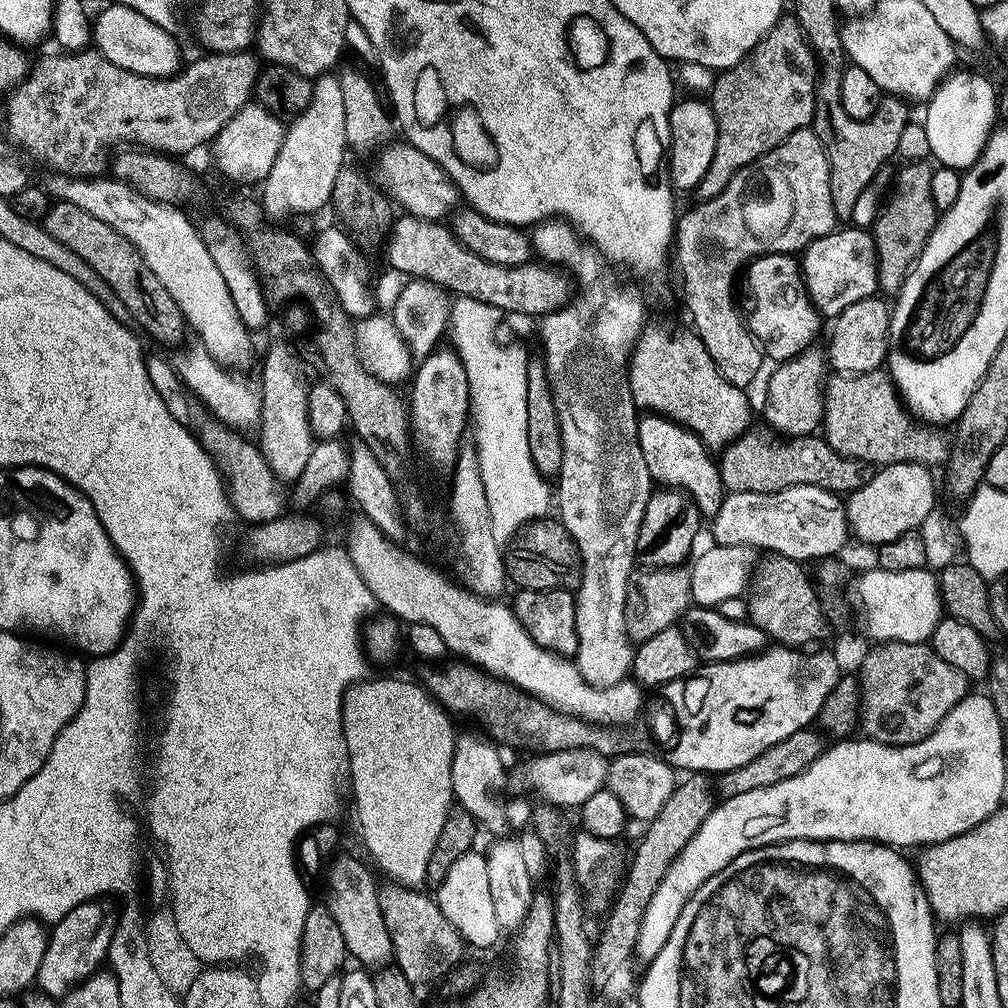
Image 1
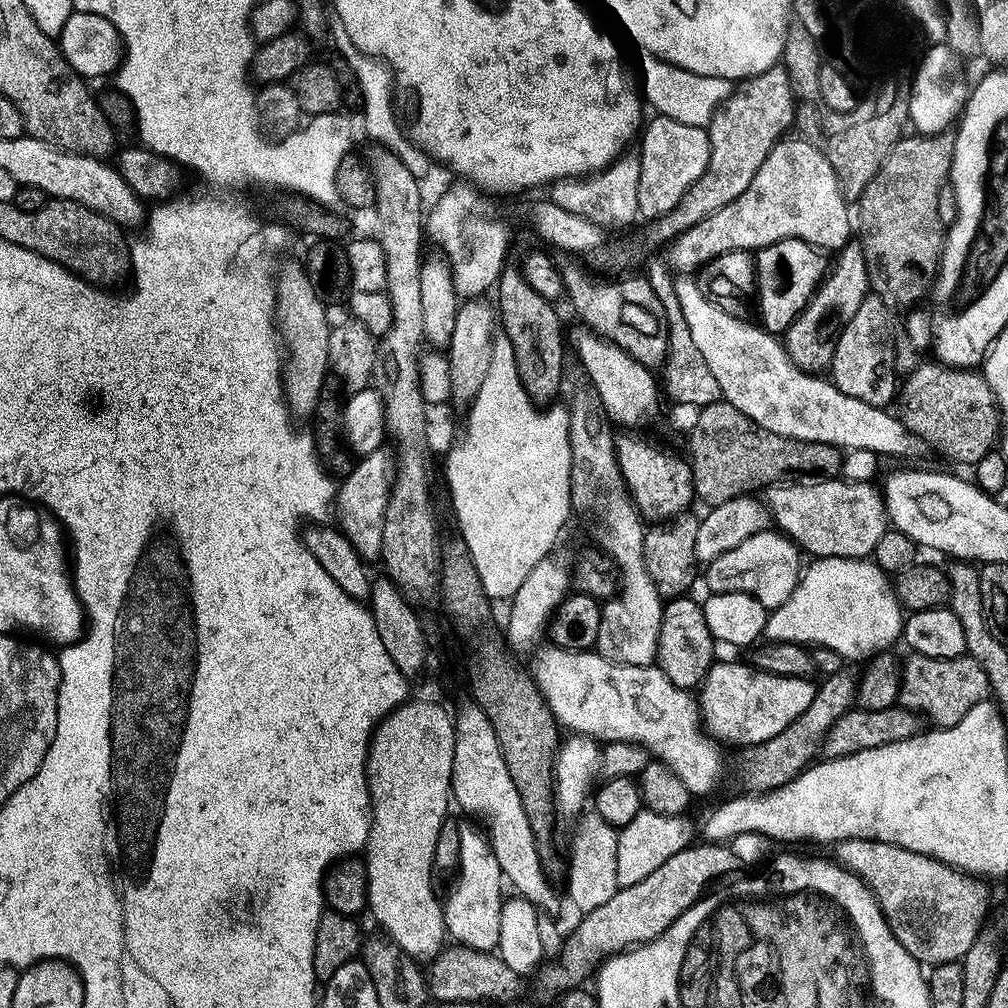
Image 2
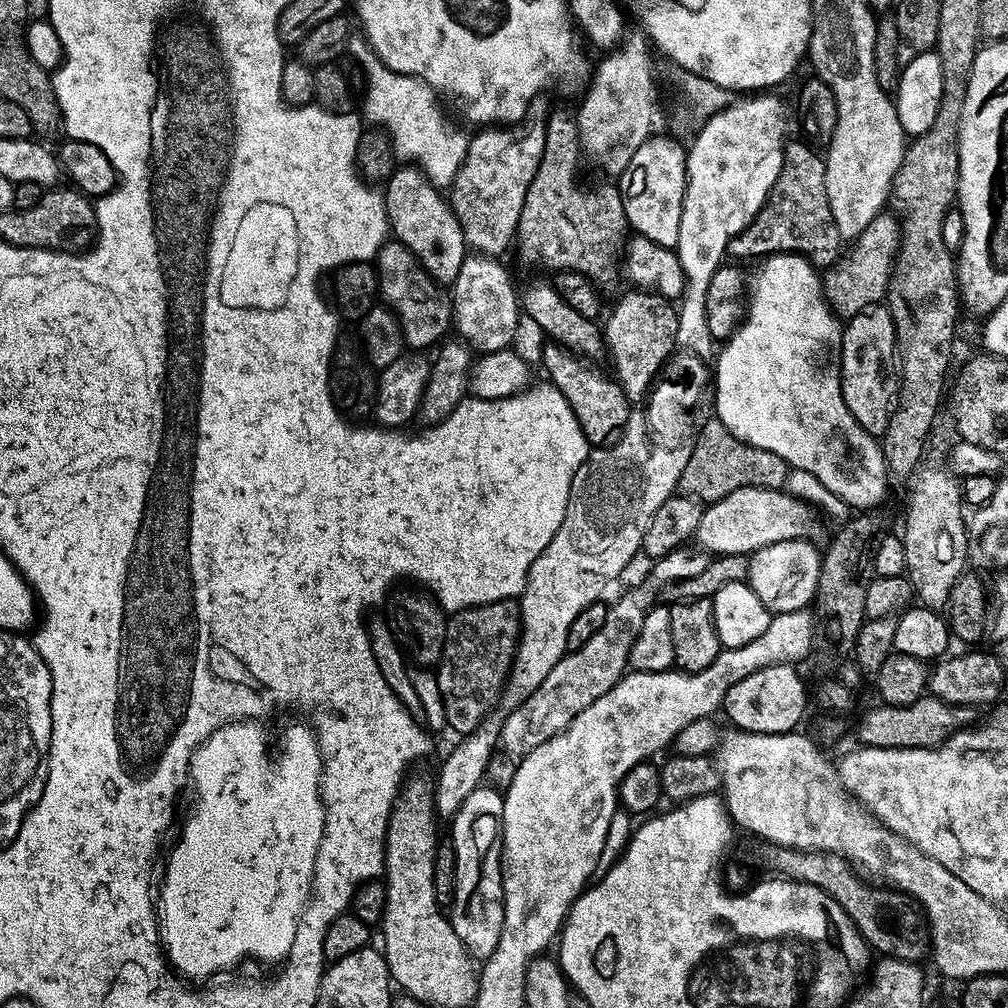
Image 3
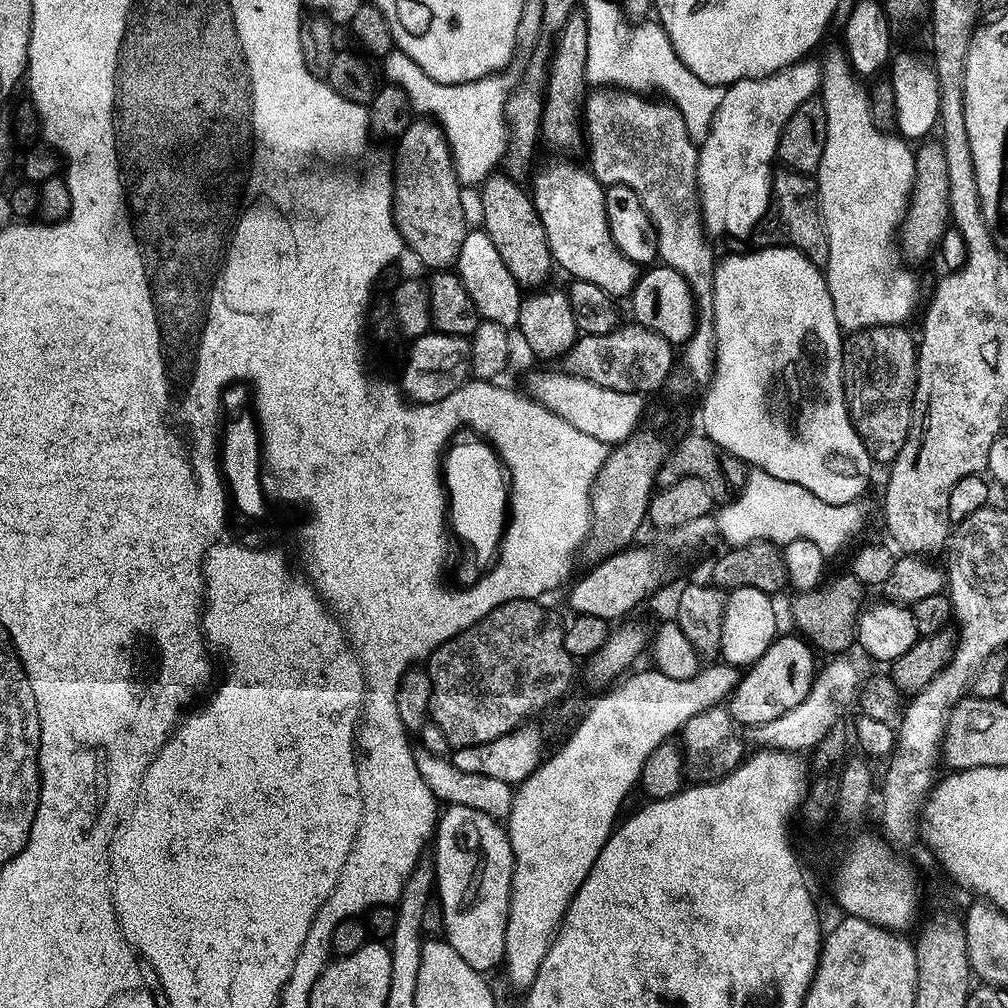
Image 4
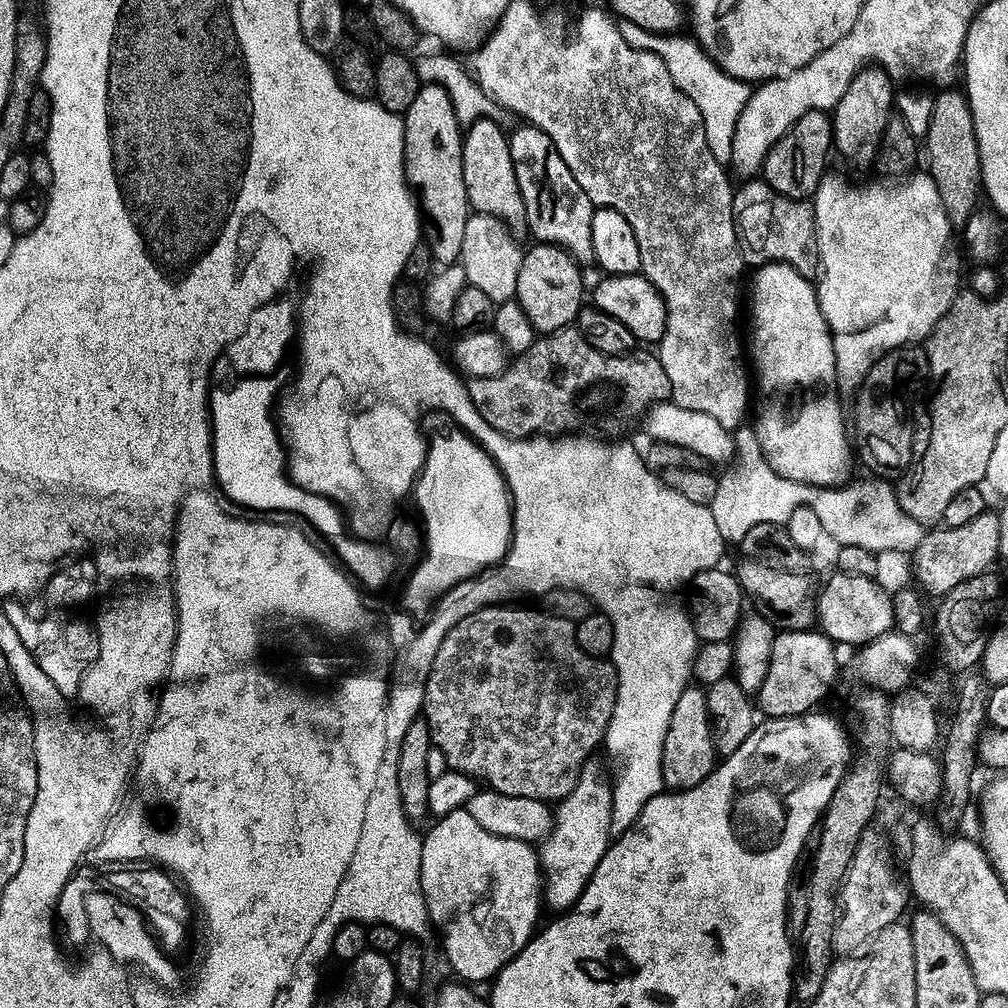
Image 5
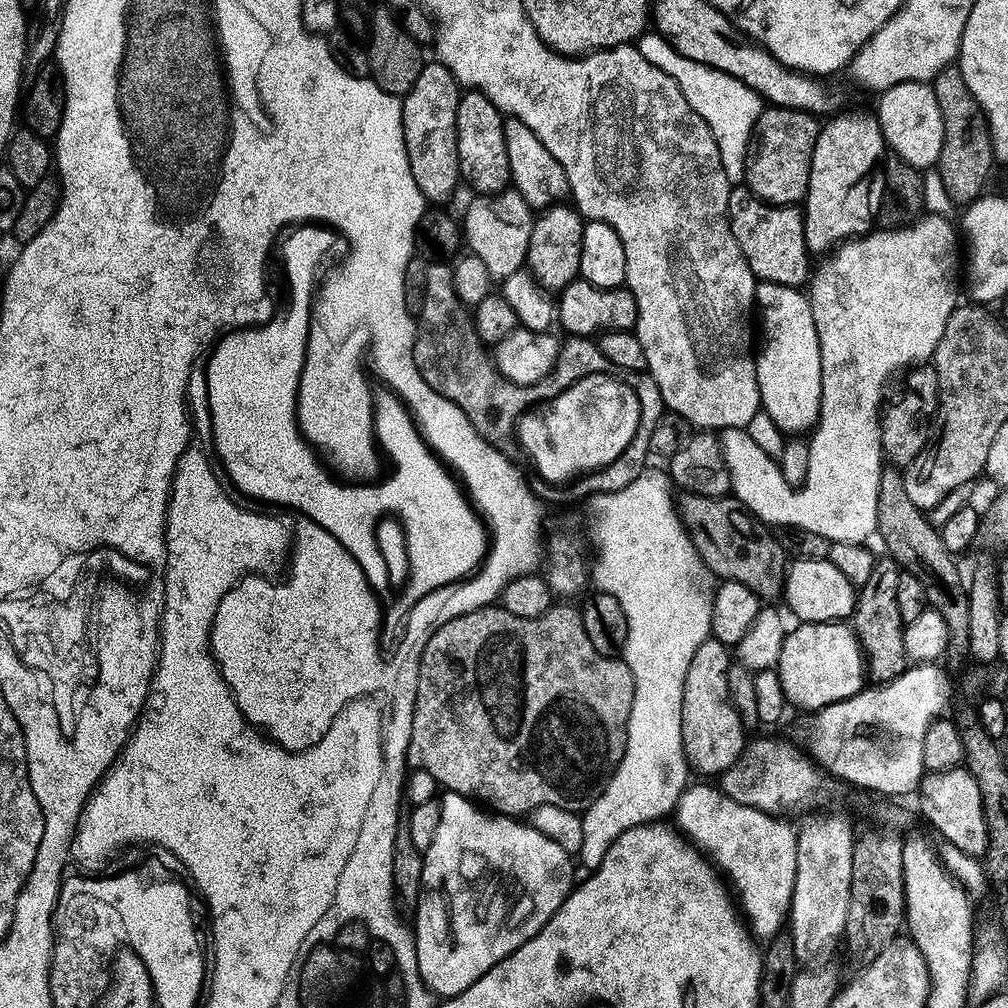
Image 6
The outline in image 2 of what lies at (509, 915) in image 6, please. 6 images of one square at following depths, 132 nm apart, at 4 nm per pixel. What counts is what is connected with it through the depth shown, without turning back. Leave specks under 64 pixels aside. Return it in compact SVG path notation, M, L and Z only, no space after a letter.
M461 827L461 854L456 885L448 900L443 901L444 926L447 935L455 943L465 944L467 948L492 952L498 942L498 922L502 914L505 897L500 896L502 875L489 837L476 828Z

